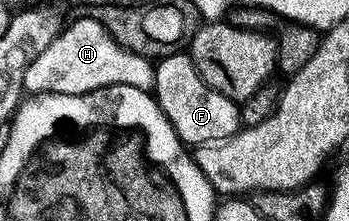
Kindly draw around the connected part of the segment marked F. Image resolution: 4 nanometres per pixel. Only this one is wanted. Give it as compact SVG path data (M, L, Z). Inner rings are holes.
M187 53L167 55L156 60L152 94L159 109L163 109L167 121L171 121L175 133L186 145L226 139L240 131L243 126L238 104L232 103L227 97L223 97L223 93L207 86L203 77L199 77Z

